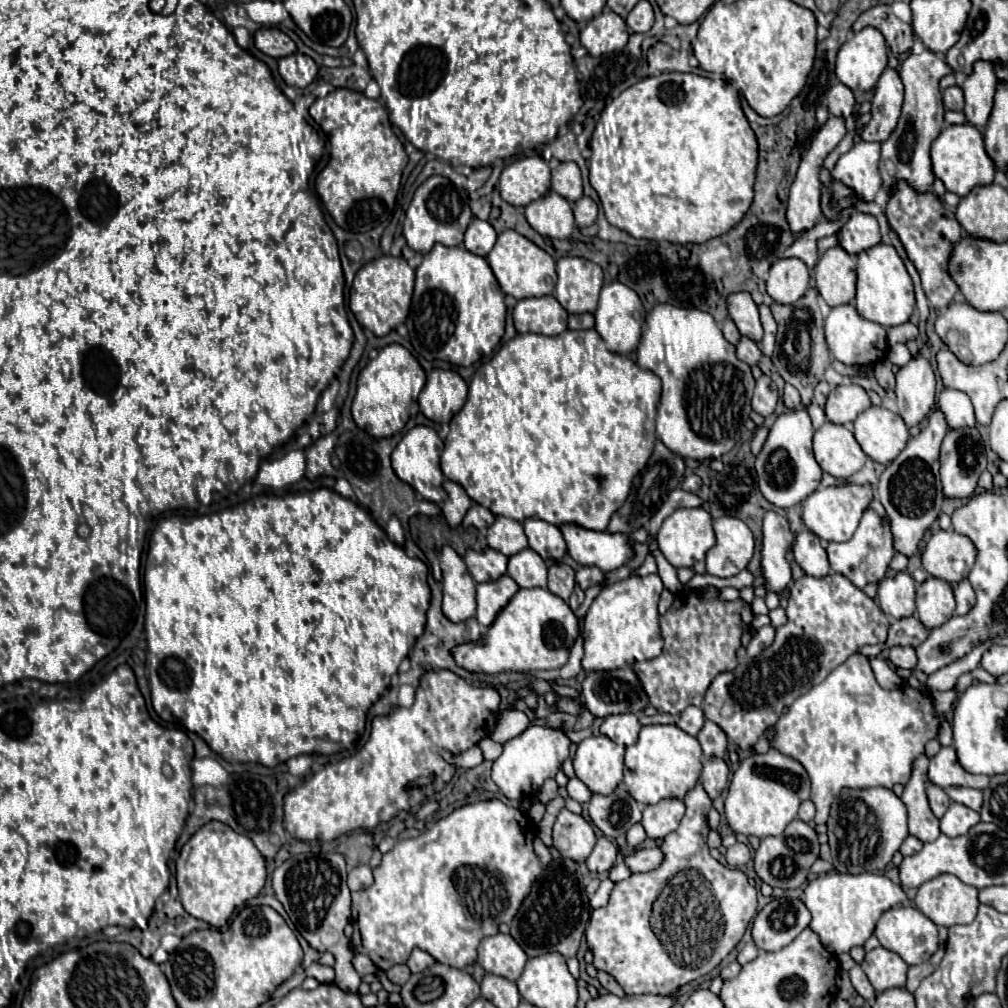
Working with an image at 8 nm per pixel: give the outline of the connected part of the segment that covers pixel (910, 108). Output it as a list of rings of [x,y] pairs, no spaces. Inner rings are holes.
[[[927,49],[921,55],[911,53],[899,65],[899,75],[905,85],[905,103],[903,103],[903,111],[901,111],[897,129],[881,145],[881,163],[879,163],[879,173],[881,173],[883,189],[887,191],[887,195],[889,195],[889,185],[893,185],[893,181],[909,181],[909,185],[913,185],[913,189],[931,191],[935,175],[931,171],[929,149],[931,149],[931,143],[939,137],[939,133],[943,129],[943,113],[945,113],[945,107],[941,101],[939,79],[949,73],[951,73],[949,65]]]

